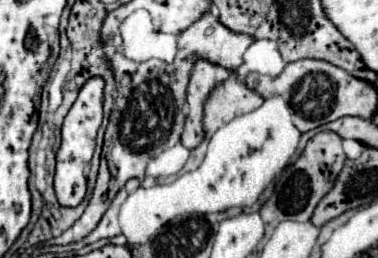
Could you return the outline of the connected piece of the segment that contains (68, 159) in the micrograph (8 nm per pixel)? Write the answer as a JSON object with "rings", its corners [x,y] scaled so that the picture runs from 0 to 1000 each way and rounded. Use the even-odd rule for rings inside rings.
{"rings":[[[246,291],[214,337],[204,391],[193,399],[188,430],[167,469],[167,547],[151,585],[151,655],[146,655],[146,748],[167,802],[204,802],[225,764],[225,733],[230,733],[225,647],[246,609],[257,500],[267,492],[272,469],[272,337],[278,337],[272,298]]]}

